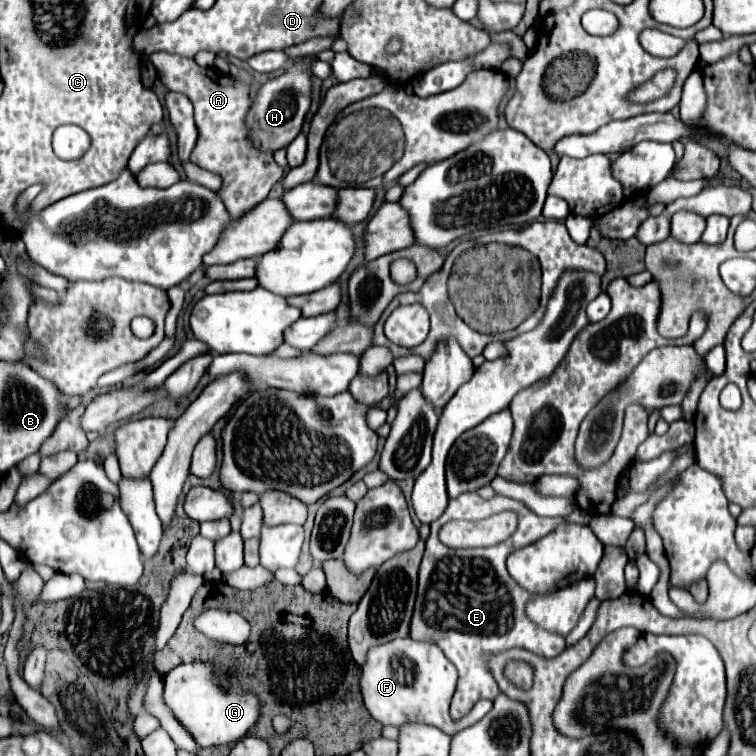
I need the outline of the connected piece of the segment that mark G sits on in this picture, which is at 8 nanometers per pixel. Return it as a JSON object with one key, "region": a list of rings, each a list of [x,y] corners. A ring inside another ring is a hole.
{"region":[[[192,662],[180,664],[172,672],[166,674],[166,688],[164,700],[174,716],[192,732],[200,748],[210,746],[224,746],[234,744],[248,736],[248,732],[260,722],[262,718],[262,700],[252,690],[252,686],[242,686],[238,676],[242,674],[240,668],[230,666],[220,670],[212,662]],[[224,676],[230,680],[230,686],[220,686],[218,678]]]}

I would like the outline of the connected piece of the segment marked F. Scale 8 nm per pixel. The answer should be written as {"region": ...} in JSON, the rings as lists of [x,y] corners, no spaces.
{"region":[[[396,638],[384,646],[376,646],[368,652],[368,660],[362,666],[360,690],[364,706],[374,720],[388,726],[402,726],[408,722],[420,722],[440,728],[454,736],[460,730],[476,724],[492,710],[492,702],[478,702],[470,714],[460,722],[454,722],[448,714],[452,694],[456,690],[458,670],[432,642],[416,642],[412,638]]]}

